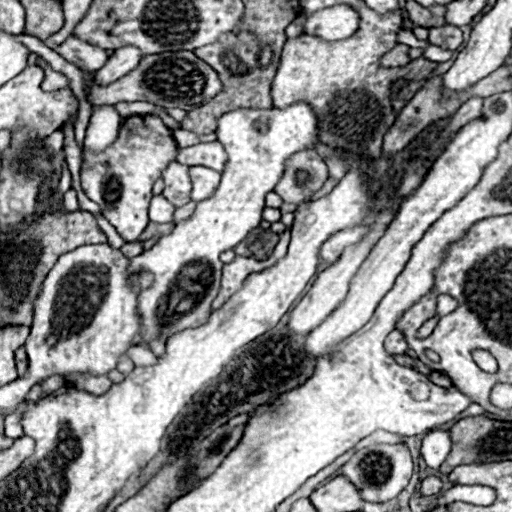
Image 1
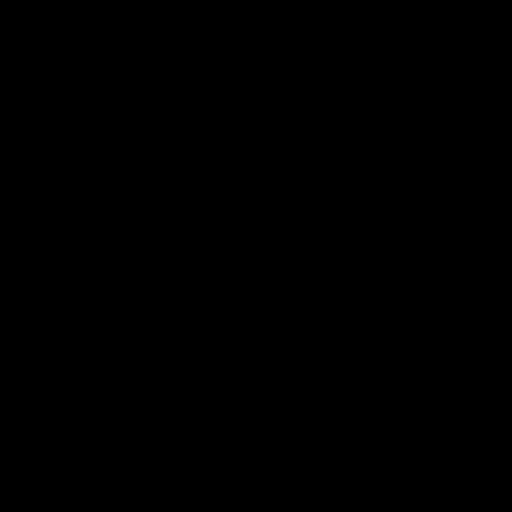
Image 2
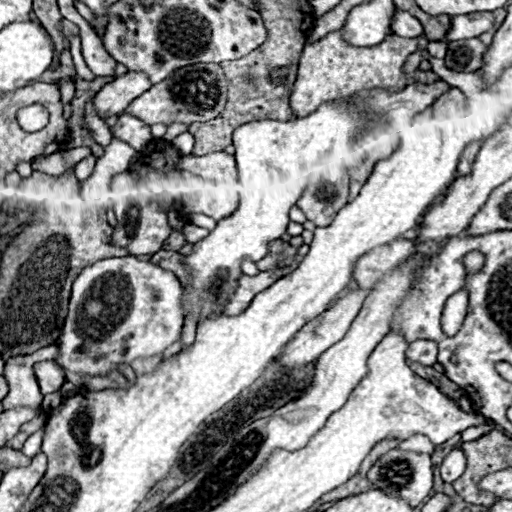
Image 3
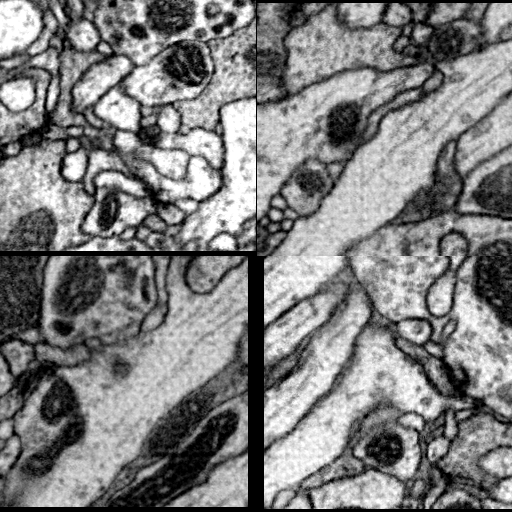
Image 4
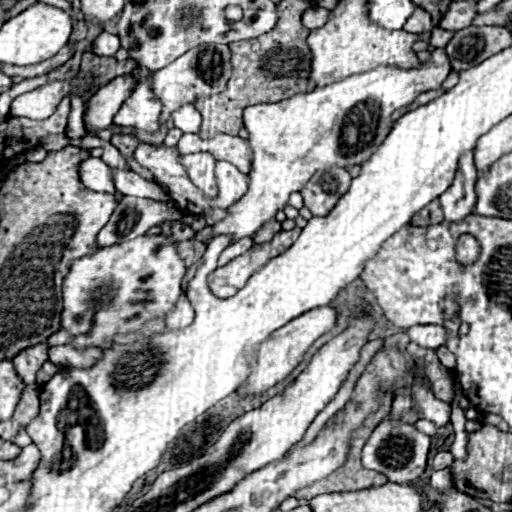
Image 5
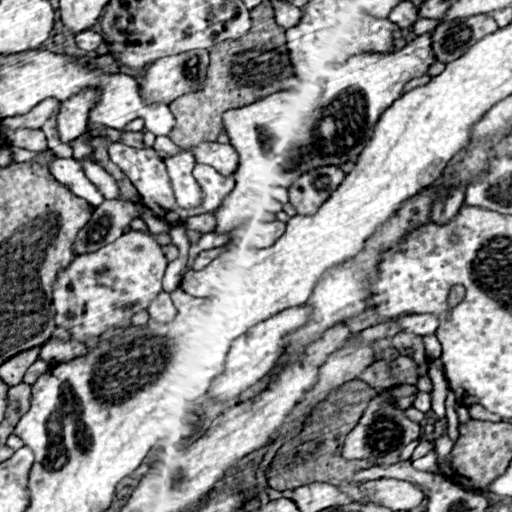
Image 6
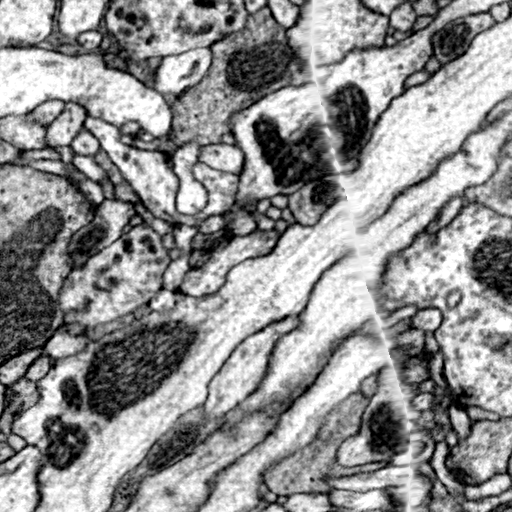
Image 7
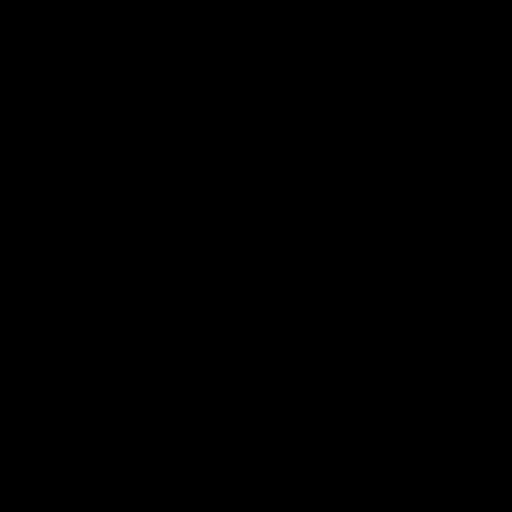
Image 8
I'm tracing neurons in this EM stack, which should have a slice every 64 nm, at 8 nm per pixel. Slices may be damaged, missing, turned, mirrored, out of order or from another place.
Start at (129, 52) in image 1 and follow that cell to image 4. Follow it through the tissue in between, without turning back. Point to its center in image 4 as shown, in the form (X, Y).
(99, 79)

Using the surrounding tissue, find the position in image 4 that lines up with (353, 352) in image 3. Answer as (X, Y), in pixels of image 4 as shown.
(341, 334)

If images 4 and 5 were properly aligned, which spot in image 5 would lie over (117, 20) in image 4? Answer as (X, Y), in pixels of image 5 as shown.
(136, 28)

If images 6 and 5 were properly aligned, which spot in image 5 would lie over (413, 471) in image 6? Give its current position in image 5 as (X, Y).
(428, 481)

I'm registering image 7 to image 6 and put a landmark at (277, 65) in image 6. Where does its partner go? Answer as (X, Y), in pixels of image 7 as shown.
(279, 65)

